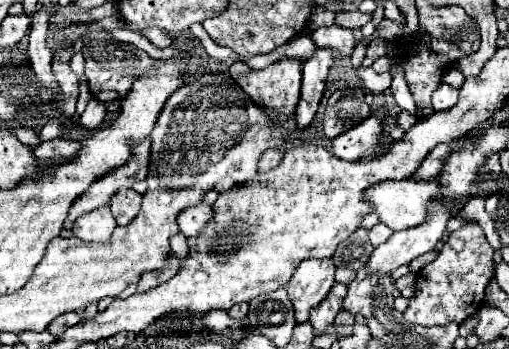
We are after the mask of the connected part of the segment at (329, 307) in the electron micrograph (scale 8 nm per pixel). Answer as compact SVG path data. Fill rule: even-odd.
M335 283L333 289L329 291L329 295L317 307L313 307L311 325L313 325L315 333L319 333L319 331L323 331L323 329L333 325L335 315L339 313L345 295L347 295L347 285L345 283Z

